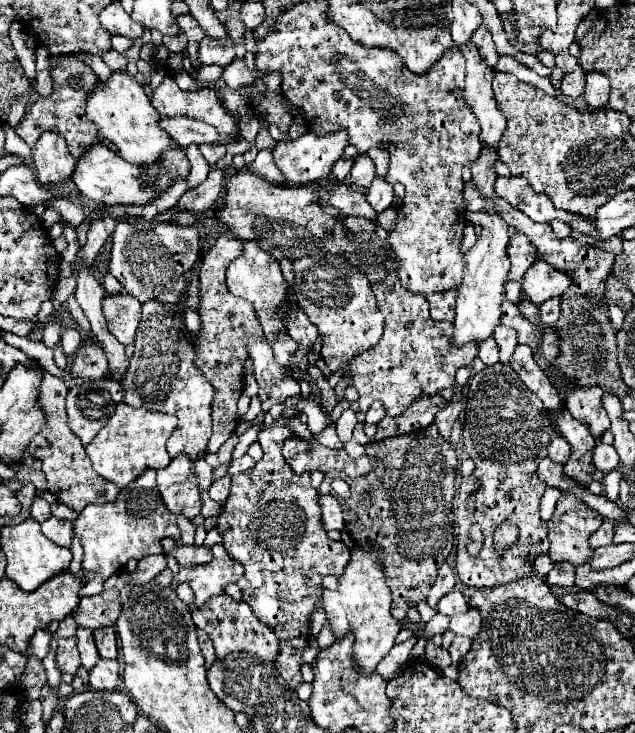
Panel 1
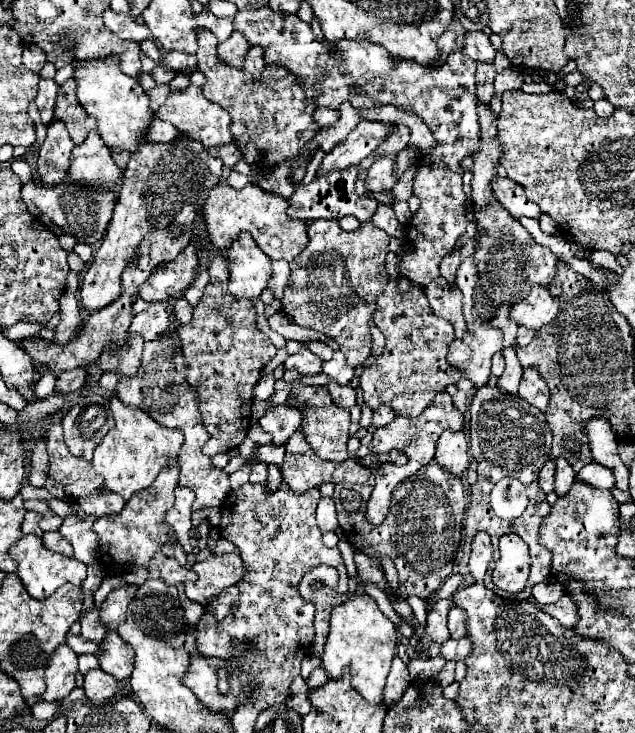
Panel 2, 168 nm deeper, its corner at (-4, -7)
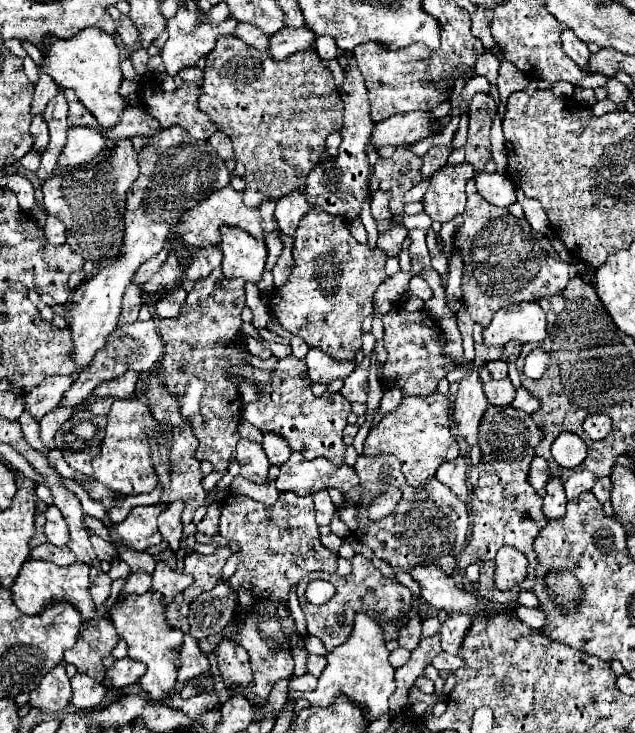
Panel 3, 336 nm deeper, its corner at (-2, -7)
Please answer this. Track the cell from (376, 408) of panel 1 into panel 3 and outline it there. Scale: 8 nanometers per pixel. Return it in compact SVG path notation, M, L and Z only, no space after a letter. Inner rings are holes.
M397 388L387 390L385 396L383 396L383 400L381 400L381 406L379 406L379 416L385 416L385 414L393 412L393 410L399 406L401 398L403 398L403 396L401 396L401 392L397 392Z

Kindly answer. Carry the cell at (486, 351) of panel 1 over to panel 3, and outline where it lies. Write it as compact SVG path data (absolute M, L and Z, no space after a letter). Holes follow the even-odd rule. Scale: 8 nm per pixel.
M493 360L493 362L487 362L487 368L493 376L493 380L503 380L507 376L507 364L503 360Z

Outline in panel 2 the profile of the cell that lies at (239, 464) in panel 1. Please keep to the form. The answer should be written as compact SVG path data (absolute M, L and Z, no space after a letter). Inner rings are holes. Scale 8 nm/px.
M253 464L253 470L251 470L251 476L249 476L249 482L253 484L263 484L267 480L267 464Z

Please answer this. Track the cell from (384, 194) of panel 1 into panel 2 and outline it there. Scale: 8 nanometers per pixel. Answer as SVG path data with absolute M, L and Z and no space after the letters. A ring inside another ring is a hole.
M379 204L375 216L371 218L371 222L381 228L383 232L387 232L391 238L405 238L405 234L401 232L401 224L399 220L395 218L395 212L391 206L385 206L385 204Z

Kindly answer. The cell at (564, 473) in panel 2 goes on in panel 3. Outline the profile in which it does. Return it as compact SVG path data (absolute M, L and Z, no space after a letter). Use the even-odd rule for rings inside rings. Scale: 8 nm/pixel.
M551 476L545 486L545 498L543 498L543 512L547 518L561 518L565 514L565 490L559 476Z

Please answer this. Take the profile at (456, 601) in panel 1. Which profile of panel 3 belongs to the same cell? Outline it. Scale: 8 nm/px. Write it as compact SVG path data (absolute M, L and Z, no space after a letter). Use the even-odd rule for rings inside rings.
M451 614L441 626L441 648L449 654L457 654L461 640L471 624L471 618L465 614Z

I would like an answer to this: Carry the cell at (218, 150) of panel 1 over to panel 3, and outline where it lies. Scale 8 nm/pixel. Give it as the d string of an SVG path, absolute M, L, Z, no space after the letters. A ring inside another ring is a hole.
M217 132L209 138L209 144L215 148L215 152L223 158L223 160L235 160L233 148L231 148L231 140L229 136L225 136L223 132Z

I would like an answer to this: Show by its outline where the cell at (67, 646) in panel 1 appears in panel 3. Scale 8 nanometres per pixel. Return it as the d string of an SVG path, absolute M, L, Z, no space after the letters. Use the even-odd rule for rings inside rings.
M57 664L43 680L41 684L29 694L29 704L35 708L41 708L45 712L61 712L71 702L71 682L65 672L63 664Z

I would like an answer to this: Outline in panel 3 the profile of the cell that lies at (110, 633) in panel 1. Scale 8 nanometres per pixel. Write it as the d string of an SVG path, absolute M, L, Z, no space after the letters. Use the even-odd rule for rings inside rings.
M125 656L121 660L115 660L113 666L105 672L105 682L103 684L109 690L117 690L117 688L135 684L143 674L145 674L145 664Z

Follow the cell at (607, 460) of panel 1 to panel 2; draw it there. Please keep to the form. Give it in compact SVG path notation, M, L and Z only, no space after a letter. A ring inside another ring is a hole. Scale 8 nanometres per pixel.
M591 462L587 466L583 466L577 476L575 476L575 482L587 482L595 488L613 488L615 486L615 478L613 478L613 472L603 468L601 464L597 462Z

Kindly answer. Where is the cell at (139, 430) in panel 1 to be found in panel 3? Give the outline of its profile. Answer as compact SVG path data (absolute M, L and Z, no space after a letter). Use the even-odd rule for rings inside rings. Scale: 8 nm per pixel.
M115 400L111 410L109 410L109 422L105 428L105 438L101 444L101 454L93 460L93 476L105 484L107 488L111 488L115 494L125 494L125 496L133 496L133 494L145 494L157 488L157 474L155 474L155 466L151 460L151 438L145 434L145 428L157 428L157 420L151 416L147 404L143 400Z

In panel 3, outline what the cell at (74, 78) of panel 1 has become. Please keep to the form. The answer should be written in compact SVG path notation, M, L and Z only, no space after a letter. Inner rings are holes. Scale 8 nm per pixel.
M73 94L67 98L67 102L69 102L69 124L71 126L93 126L93 128L97 126L95 116L87 112L87 108Z

